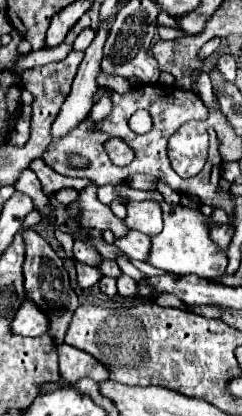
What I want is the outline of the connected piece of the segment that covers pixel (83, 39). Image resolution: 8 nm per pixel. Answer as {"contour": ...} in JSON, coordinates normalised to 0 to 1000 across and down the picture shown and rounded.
{"contour":[[[351,67],[351,72],[318,87],[318,96],[302,101],[302,120],[351,120],[351,115],[384,101],[384,87],[393,87],[384,67]]]}

